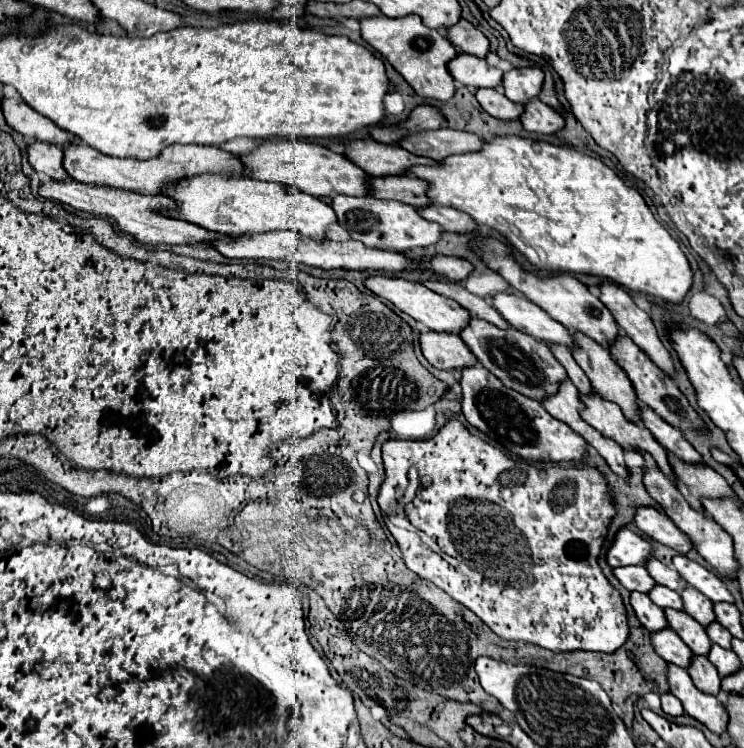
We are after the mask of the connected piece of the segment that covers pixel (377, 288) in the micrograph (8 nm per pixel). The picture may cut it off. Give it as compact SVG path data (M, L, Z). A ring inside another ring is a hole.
M371 276L365 280L365 286L377 294L379 298L389 300L391 304L395 304L399 310L403 310L405 314L409 314L411 318L415 318L417 322L425 324L427 328L431 328L433 332L449 332L449 334L459 334L471 320L471 314L461 308L459 304L451 302L449 298L443 298L439 294L435 294L433 290L425 288L423 284L417 282L407 282L403 278L391 278L391 276Z

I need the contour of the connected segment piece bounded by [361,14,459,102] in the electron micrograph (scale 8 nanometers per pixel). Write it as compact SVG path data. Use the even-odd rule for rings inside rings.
M381 14L379 18L365 18L361 22L361 36L393 64L393 68L415 88L419 96L441 102L455 96L455 80L449 74L447 62L451 62L459 52L439 30L427 28L419 16L387 18Z

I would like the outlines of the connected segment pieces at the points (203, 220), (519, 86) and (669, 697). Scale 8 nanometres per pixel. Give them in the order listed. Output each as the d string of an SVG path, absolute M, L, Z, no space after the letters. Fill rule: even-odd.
M199 176L191 180L179 182L167 196L175 198L179 204L179 212L175 216L187 218L197 226L219 234L267 234L277 230L297 230L303 238L311 238L315 242L325 242L325 230L337 222L333 208L311 196L311 194L297 194L283 184L277 182L263 182L253 178L219 178L219 176Z
M513 68L503 76L505 96L513 102L527 104L537 98L543 88L543 70L539 68Z
M671 692L661 694L661 704L663 704L663 712L669 716L679 716L683 714L683 706L679 702L679 698L675 698Z

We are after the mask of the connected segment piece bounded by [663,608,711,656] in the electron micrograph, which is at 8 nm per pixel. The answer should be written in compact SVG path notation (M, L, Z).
M665 608L663 612L665 612L665 618L667 618L669 626L681 636L681 640L693 650L693 654L707 656L711 640L707 636L705 628L695 618L691 618L687 612L683 612L683 610Z

